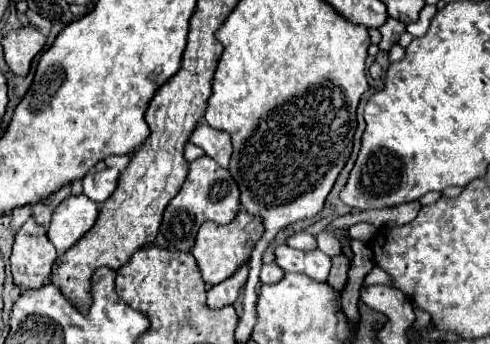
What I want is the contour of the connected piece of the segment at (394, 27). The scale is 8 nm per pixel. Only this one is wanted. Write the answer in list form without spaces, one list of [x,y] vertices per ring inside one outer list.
[[[387,19],[385,23],[383,23],[383,27],[379,27],[379,33],[381,33],[381,41],[379,41],[379,51],[389,51],[395,43],[397,43],[397,39],[399,39],[399,35],[405,32],[405,25],[403,23],[399,23],[397,19]]]

